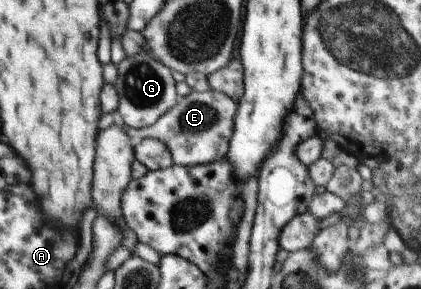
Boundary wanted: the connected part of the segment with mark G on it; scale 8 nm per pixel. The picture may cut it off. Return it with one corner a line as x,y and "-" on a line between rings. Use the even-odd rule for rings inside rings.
127,54
116,68
118,76
114,87
118,94
117,112
121,114
127,126
133,128
151,126
177,104
179,96
176,91
176,82
171,75
171,69
162,62
147,54
135,56

